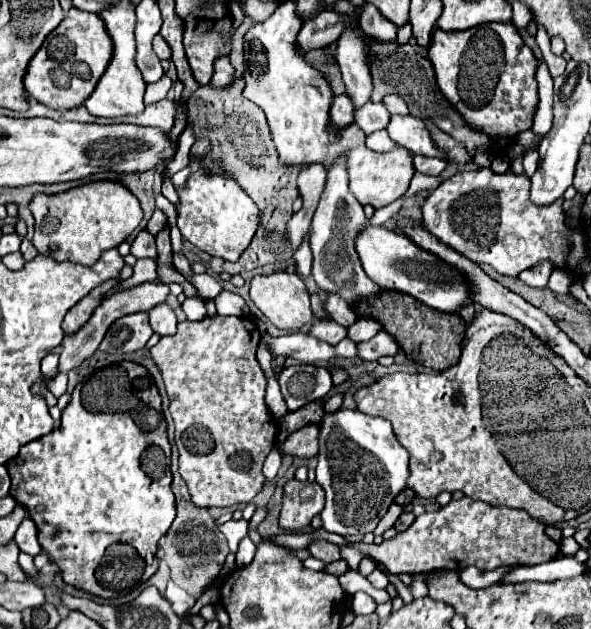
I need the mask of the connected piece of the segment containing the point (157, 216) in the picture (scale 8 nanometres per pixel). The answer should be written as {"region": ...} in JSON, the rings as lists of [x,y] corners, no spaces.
{"region":[[[156,210],[156,212],[152,214],[152,218],[150,218],[150,222],[148,222],[148,226],[146,226],[146,228],[148,228],[148,232],[150,232],[150,234],[154,234],[154,236],[156,236],[164,226],[166,226],[166,216],[164,216],[160,210]]]}

